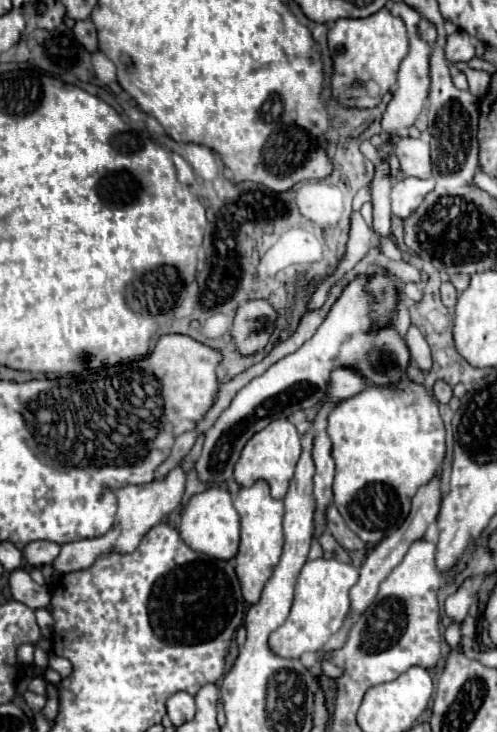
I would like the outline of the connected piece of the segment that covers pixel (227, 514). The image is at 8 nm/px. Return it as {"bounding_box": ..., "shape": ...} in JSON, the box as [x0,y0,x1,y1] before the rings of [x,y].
{"bounding_box":[179,487,239,559],"shape":[[[207,487],[205,491],[193,495],[183,511],[179,533],[181,539],[195,551],[217,559],[233,559],[239,547],[239,515],[233,507],[231,493],[223,487]]]}

